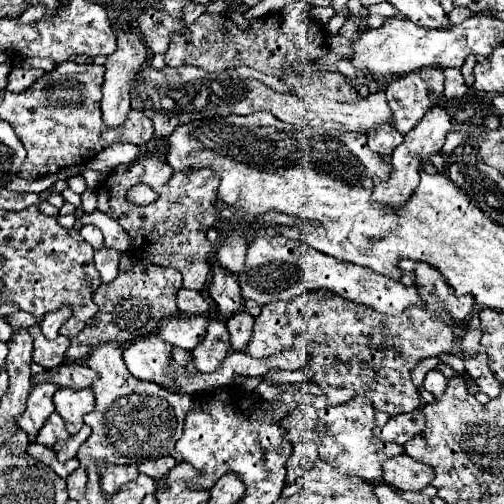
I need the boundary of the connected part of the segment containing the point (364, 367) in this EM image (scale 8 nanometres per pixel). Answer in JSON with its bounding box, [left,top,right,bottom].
[245,290,455,416]

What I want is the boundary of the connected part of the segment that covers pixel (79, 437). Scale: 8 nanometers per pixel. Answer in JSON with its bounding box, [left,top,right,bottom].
[53,426,91,462]

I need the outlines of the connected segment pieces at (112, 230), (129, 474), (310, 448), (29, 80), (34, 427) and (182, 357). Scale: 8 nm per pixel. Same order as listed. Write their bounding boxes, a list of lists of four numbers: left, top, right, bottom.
[[81,210,131,252],[101,464,139,496],[287,442,317,484],[7,68,45,92],[17,382,59,440],[173,348,191,368]]

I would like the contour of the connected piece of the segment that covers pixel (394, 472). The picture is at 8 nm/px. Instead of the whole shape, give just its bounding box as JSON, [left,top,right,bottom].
[383,454,433,492]

